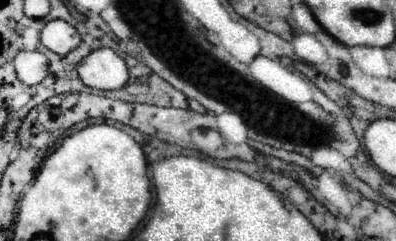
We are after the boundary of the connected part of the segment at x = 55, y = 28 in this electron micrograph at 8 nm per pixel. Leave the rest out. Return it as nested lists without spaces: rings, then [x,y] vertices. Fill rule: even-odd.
[[[64,20],[48,22],[40,32],[40,40],[48,50],[60,56],[66,56],[70,50],[74,50],[82,42],[78,30]]]

